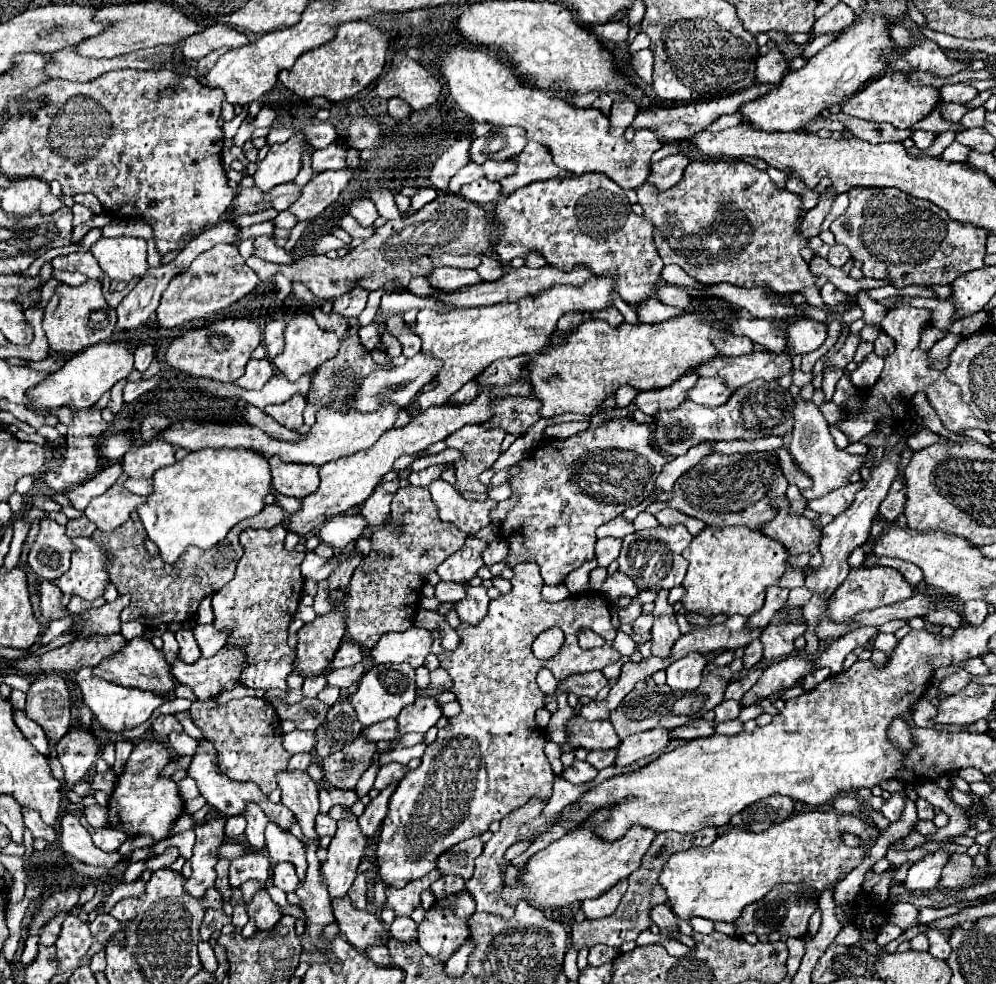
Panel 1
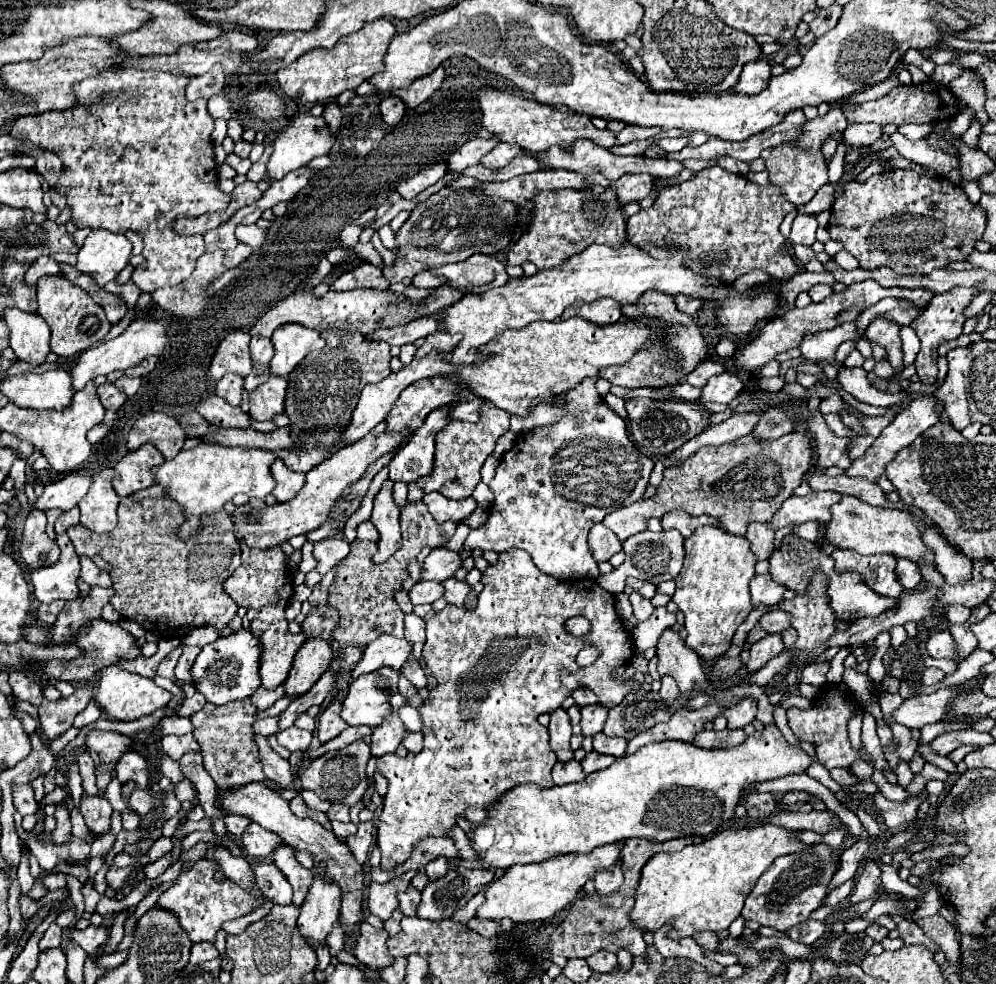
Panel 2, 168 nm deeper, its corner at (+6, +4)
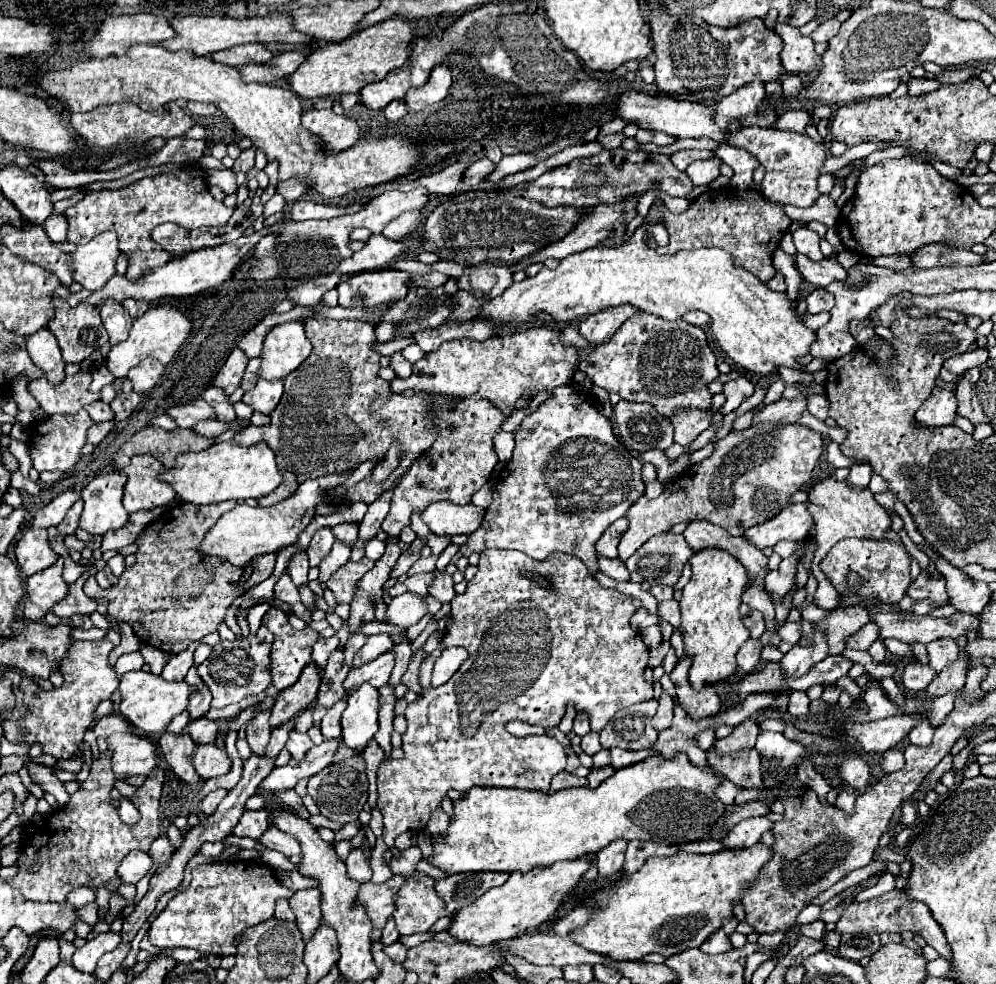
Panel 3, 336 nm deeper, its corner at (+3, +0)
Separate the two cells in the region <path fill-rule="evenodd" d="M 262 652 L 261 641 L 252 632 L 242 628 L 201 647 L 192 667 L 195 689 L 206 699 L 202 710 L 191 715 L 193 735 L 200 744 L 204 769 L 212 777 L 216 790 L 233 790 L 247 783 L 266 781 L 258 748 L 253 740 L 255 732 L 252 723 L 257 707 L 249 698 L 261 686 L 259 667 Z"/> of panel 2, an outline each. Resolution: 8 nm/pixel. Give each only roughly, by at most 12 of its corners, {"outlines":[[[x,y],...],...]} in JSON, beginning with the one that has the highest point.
{"outlines":[[[245,628],[201,647],[191,670],[212,705],[261,686],[261,641]],[[245,698],[191,715],[216,790],[266,781]]]}

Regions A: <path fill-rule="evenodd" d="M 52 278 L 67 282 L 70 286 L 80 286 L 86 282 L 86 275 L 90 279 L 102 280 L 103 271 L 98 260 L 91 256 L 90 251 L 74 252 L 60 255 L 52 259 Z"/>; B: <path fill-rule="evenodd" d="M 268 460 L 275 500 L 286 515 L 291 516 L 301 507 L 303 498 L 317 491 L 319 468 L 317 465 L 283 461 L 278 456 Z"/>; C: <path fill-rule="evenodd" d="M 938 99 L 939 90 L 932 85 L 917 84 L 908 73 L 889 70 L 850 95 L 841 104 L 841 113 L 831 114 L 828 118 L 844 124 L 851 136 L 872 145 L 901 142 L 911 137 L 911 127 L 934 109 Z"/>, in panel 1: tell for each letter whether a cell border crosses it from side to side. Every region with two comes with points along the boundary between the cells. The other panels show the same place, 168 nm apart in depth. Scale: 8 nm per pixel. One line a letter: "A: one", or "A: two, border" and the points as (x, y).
A: two, border (53, 270), (76, 271), (83, 275)
B: two, border (274, 492), (277, 491), (287, 496), (299, 496), (302, 498)
C: two, border (841, 113), (843, 112), (846, 115), (857, 118), (890, 122), (898, 128), (910, 128)

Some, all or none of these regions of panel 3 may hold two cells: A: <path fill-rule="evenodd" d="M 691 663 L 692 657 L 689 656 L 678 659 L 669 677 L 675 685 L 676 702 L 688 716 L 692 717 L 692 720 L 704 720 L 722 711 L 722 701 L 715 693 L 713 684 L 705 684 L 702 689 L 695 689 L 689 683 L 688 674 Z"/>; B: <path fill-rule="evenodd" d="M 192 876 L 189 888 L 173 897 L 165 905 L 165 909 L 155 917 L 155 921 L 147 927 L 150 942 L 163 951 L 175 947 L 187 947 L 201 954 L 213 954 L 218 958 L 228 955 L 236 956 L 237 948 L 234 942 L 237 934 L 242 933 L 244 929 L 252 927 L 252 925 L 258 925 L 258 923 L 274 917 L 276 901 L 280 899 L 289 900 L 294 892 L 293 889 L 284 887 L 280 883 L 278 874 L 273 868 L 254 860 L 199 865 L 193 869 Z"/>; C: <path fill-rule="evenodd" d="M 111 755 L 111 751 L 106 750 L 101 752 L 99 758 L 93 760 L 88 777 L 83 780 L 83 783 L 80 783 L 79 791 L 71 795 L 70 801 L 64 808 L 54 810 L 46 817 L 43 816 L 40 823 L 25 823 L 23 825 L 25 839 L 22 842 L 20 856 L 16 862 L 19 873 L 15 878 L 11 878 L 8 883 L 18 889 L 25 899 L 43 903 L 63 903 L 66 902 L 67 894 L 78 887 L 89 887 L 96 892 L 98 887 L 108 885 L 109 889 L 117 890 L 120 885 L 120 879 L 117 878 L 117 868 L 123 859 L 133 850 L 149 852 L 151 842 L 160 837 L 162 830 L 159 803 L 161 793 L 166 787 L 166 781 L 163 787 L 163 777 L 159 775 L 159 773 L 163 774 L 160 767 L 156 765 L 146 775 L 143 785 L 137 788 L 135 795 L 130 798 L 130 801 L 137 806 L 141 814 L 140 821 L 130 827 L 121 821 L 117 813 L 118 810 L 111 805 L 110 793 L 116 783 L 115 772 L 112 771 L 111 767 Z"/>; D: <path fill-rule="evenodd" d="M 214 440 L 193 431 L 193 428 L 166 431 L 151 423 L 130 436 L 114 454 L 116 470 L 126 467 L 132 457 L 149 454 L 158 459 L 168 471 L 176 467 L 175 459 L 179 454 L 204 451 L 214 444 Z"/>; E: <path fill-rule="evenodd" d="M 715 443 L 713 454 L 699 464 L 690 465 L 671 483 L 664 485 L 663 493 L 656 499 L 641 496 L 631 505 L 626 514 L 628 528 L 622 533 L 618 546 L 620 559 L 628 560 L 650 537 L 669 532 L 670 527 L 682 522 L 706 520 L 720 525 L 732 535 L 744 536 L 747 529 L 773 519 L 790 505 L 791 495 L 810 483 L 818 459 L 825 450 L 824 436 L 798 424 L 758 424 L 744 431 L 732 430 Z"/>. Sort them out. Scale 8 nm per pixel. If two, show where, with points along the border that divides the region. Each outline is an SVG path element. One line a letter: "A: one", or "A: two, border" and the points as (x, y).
A: one
B: one
C: one
D: one
E: one

